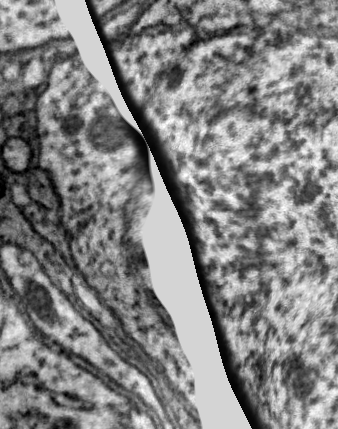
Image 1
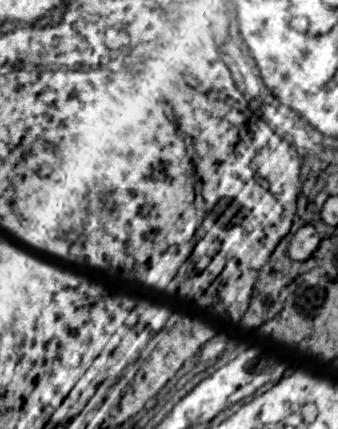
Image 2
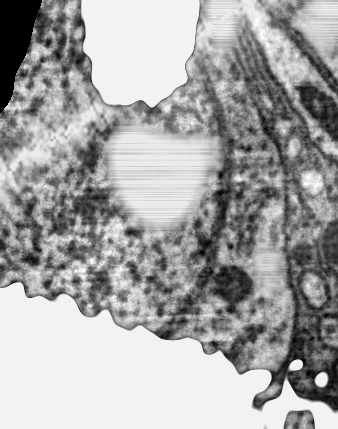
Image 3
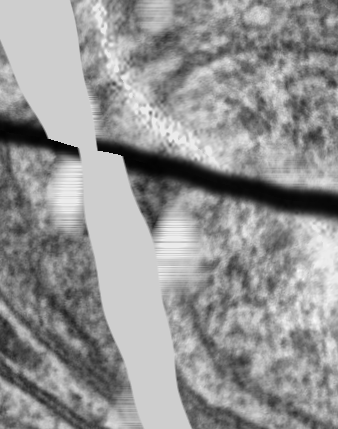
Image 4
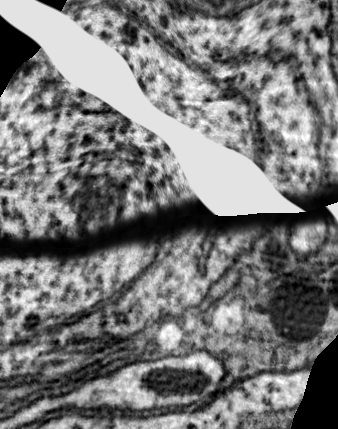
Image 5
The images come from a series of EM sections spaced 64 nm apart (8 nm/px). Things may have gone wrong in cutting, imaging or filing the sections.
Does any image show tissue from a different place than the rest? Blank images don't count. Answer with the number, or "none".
none

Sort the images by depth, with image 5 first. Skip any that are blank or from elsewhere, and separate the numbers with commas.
5, 3, 2, 4, 1

